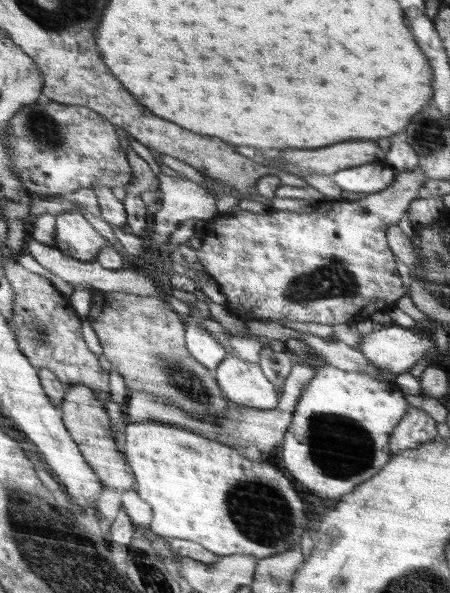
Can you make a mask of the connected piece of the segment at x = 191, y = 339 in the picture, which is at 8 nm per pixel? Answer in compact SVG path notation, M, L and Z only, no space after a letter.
M185 322L184 340L190 354L207 369L213 371L227 356L225 348L211 336L203 324Z

